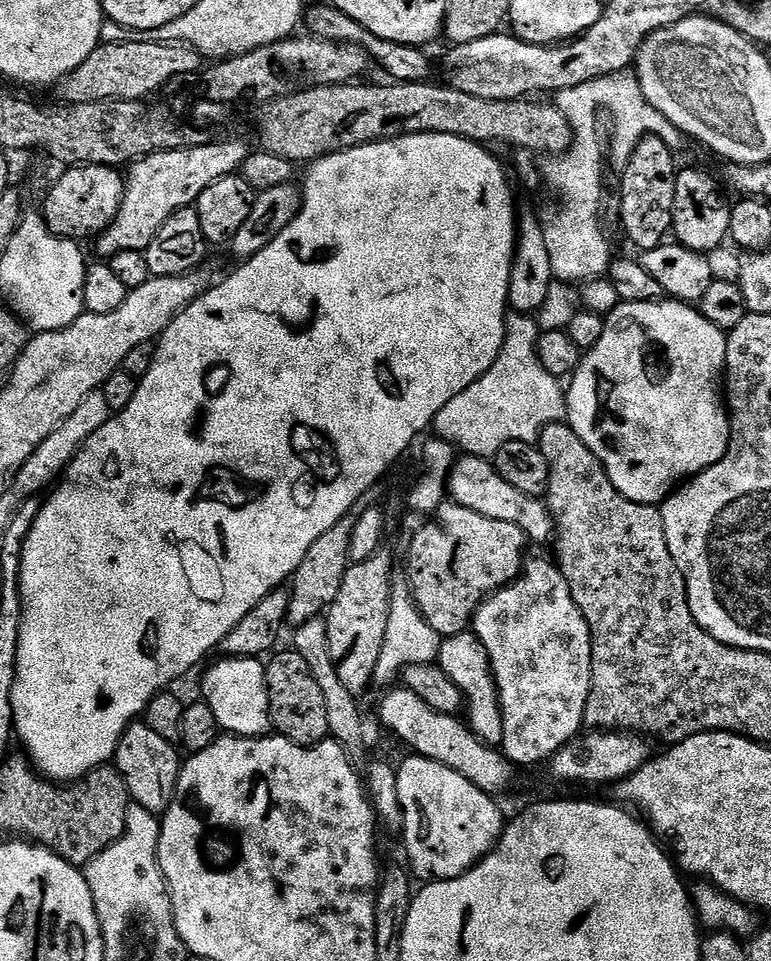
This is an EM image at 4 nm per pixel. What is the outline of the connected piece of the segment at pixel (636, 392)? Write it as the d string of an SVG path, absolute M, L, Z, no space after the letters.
M661 298L655 301L656 320L632 320L628 324L628 360L588 360L581 359L579 368L571 377L572 389L566 392L566 420L576 431L578 438L586 442L588 449L602 462L610 482L626 498L639 504L653 506L663 505L664 501L672 495L677 486L704 472L710 466L717 464L728 453L728 443L732 433L732 422L728 415L725 397L722 395L722 381L725 379L724 363L726 362L726 346L728 337L714 322L710 322L700 312L699 307L685 304L671 298Z

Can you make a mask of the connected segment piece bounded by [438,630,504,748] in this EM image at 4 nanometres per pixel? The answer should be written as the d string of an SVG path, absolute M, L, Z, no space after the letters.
M471 630L445 636L440 642L438 663L440 669L450 678L450 682L454 682L458 690L462 690L466 705L466 723L472 733L483 744L489 744L491 748L500 748L504 742L502 706L496 689L496 679L490 666L490 658L486 654L486 646L482 646L480 639Z

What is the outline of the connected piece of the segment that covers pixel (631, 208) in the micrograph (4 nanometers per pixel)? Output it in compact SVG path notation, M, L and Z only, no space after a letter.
M646 136L638 142L630 162L622 170L620 180L620 224L630 243L640 252L665 243L672 232L672 207L678 163L673 149L663 136Z

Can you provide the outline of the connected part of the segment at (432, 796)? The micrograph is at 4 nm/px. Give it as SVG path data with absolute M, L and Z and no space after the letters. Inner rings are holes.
M412 754L409 757L409 760L402 761L396 768L398 798L404 811L402 837L404 848L408 851L407 867L420 882L453 880L470 871L496 847L504 835L506 816L500 813L499 806L492 801L495 799L489 793L479 790L474 782L467 781L462 774L454 774L450 766L442 766L442 762L434 762L425 756Z

